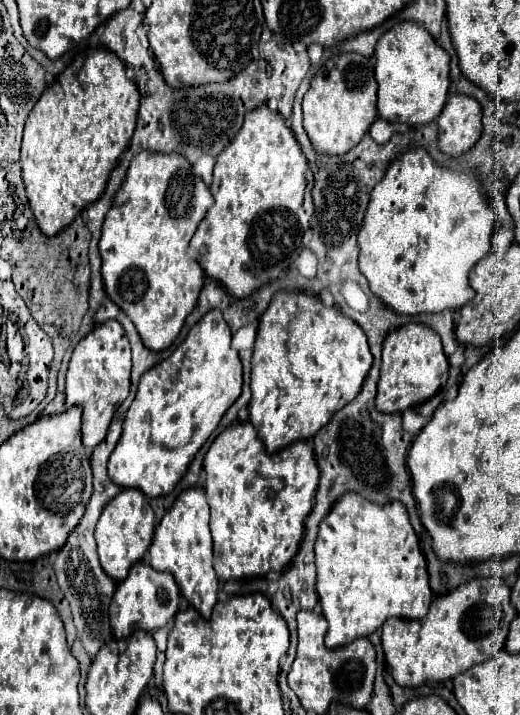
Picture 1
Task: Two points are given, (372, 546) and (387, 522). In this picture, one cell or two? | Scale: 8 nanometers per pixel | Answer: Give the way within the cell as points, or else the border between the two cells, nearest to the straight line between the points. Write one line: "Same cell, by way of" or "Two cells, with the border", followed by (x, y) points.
Same cell, by way of (376, 538)

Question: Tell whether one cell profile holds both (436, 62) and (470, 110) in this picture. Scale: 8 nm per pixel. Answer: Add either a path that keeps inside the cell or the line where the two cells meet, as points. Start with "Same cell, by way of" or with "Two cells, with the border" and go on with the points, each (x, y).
Two cells, with the border (436, 122), (437, 118), (440, 116), (440, 113), (442, 112), (442, 109), (444, 109), (445, 107), (449, 94)

